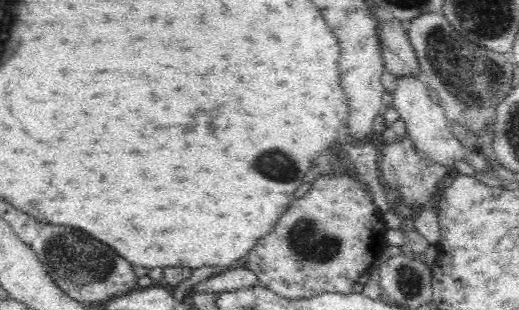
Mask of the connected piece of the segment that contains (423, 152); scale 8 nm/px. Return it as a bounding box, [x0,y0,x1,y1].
[392,76,489,179]

